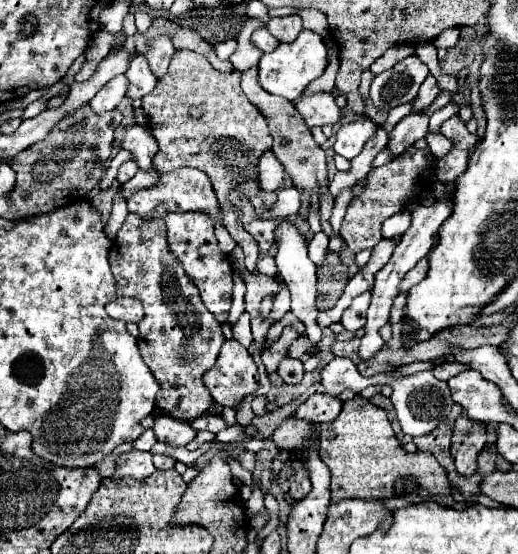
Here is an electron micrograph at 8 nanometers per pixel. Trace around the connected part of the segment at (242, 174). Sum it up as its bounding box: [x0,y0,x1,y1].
[142,50,272,272]

